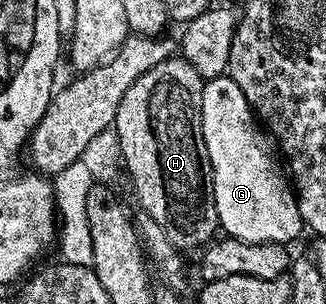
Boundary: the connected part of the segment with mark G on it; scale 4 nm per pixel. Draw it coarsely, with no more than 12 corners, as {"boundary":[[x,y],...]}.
{"boundary":[[204,81],[220,231],[288,245],[297,197],[243,90]]}

